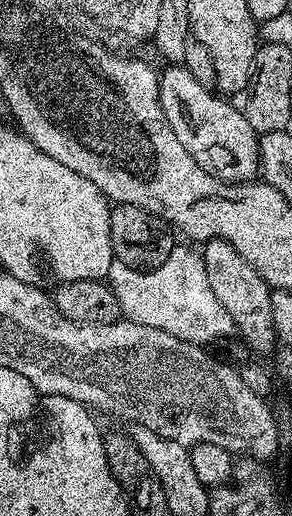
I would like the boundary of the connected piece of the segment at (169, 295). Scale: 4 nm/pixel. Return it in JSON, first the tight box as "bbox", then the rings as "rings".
{"bbox":[108,245,234,345],"rings":[[[176,245],[164,261],[151,271],[136,271],[133,267],[114,262],[110,267],[108,282],[116,301],[120,301],[123,316],[136,325],[152,325],[152,329],[164,329],[180,341],[199,345],[211,345],[225,335],[234,335],[234,319],[216,301],[208,285],[206,266],[201,254],[190,247]]]}

